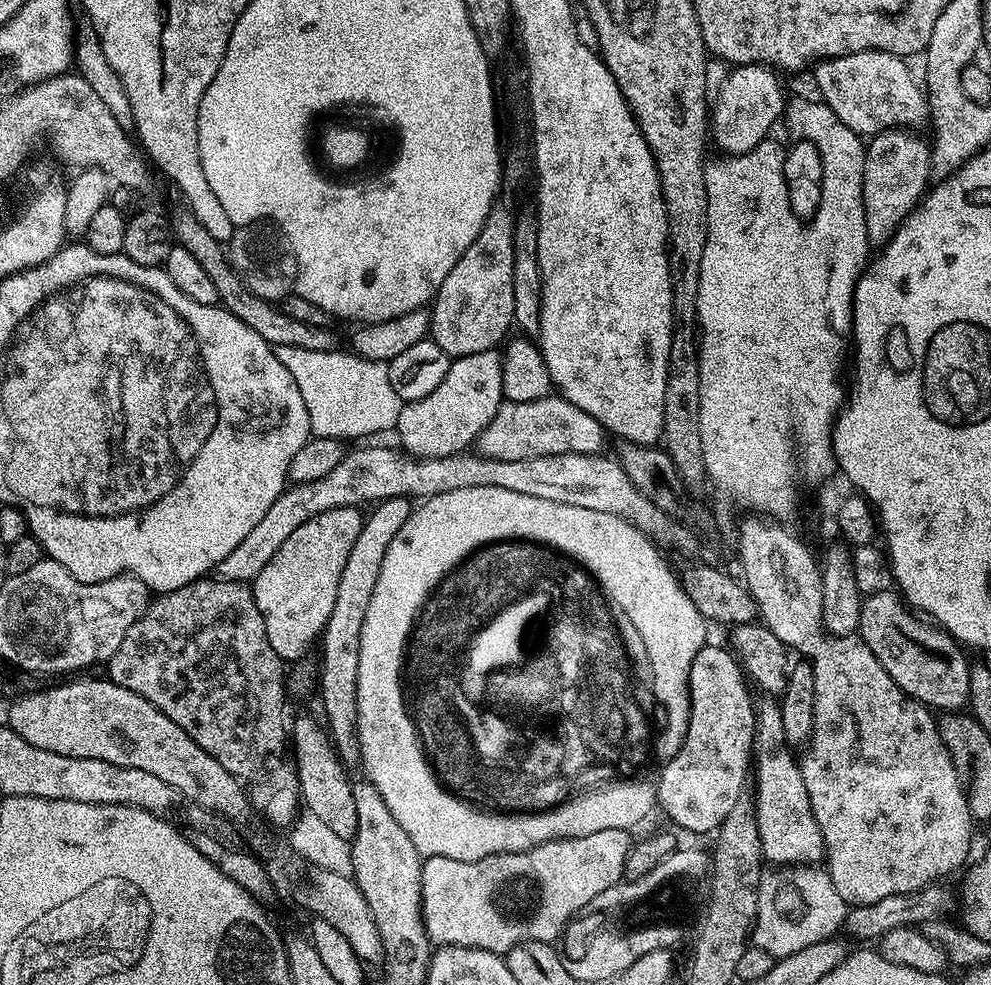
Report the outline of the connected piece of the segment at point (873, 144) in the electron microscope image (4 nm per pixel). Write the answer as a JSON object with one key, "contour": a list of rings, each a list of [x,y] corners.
{"contour":[[[902,128],[875,134],[867,143],[863,172],[863,209],[871,245],[882,246],[897,230],[897,226],[919,204],[931,177],[931,147],[929,143]]]}

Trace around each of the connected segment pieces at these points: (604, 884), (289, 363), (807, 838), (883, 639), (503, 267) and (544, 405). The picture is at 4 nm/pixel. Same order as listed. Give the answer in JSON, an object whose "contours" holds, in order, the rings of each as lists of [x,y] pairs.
{"contours":[[[[627,828],[622,830],[598,830],[598,834],[586,834],[582,838],[566,838],[565,840],[542,842],[530,850],[522,850],[521,852],[503,852],[502,854],[481,856],[480,859],[474,862],[466,862],[463,858],[455,856],[450,858],[442,858],[441,856],[427,857],[423,861],[421,882],[421,910],[424,915],[426,934],[429,936],[431,943],[436,946],[441,944],[470,946],[471,948],[481,948],[482,950],[490,950],[501,954],[507,954],[511,948],[518,946],[522,942],[559,941],[562,931],[561,926],[567,924],[575,912],[582,910],[582,906],[586,906],[586,902],[590,902],[590,898],[595,898],[598,894],[602,894],[602,890],[621,883],[624,875],[626,854],[634,843],[633,837],[630,838],[628,836],[631,835]]],[[[282,345],[276,346],[275,350],[278,362],[290,370],[294,382],[298,382],[298,390],[302,390],[302,402],[306,402],[306,414],[310,414],[313,437],[351,442],[359,436],[395,429],[402,401],[394,394],[394,386],[390,386],[385,361],[367,360],[348,350],[319,352]]],[[[760,699],[754,704],[756,709],[754,797],[763,859],[772,866],[819,865],[825,859],[822,830],[818,830],[814,810],[810,810],[810,794],[806,794],[806,782],[802,782],[797,757],[795,755],[792,757],[793,749],[782,730],[779,699]]],[[[895,591],[879,592],[873,596],[863,597],[862,601],[858,635],[866,642],[866,646],[870,646],[878,662],[882,662],[886,674],[894,678],[897,686],[910,699],[917,700],[929,710],[935,710],[940,714],[961,711],[969,703],[972,672],[970,663],[968,664],[967,658],[964,657],[965,649],[943,628],[935,623],[925,622],[919,615],[914,614],[913,609],[909,608]]],[[[501,195],[492,205],[478,238],[474,238],[474,242],[470,242],[470,250],[454,262],[454,270],[446,274],[431,301],[430,338],[446,350],[449,358],[496,348],[509,335],[508,327],[513,327],[514,226],[517,215],[515,202]]],[[[549,394],[534,402],[505,400],[498,414],[482,430],[478,441],[479,455],[502,462],[522,462],[522,458],[542,458],[546,454],[603,453],[606,431],[586,410],[578,410],[563,396]]]]}

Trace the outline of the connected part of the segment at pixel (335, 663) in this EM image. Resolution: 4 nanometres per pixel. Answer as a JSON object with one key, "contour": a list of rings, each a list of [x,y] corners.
{"contour":[[[404,496],[379,501],[369,511],[371,514],[365,517],[363,528],[355,539],[346,565],[342,568],[342,575],[338,580],[337,597],[334,598],[334,610],[330,612],[327,625],[321,633],[322,658],[318,692],[320,688],[320,698],[327,718],[325,718],[326,726],[333,739],[333,747],[337,756],[350,768],[360,764],[360,742],[356,732],[357,674],[362,623],[366,618],[366,611],[369,610],[374,588],[378,584],[386,550],[389,549],[394,535],[398,534],[398,530],[406,524],[406,519],[413,511],[411,499]]]}

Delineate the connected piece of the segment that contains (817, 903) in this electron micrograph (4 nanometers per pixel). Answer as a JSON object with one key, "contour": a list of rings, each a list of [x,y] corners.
{"contour":[[[838,890],[833,892],[759,892],[754,927],[750,936],[755,947],[764,948],[767,952],[776,954],[796,952],[799,948],[829,939],[835,933],[832,931],[843,925],[849,911],[849,905],[845,904]]]}

